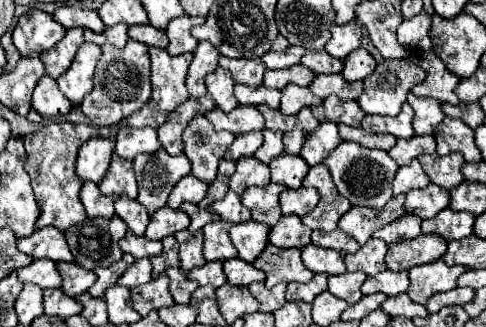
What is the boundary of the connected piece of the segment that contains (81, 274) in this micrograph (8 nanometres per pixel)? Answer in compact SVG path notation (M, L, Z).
M61 261L61 263L57 263L57 269L59 269L61 277L63 277L61 289L69 297L77 297L77 295L85 293L95 283L95 273L83 269L77 263L65 263L65 261Z

